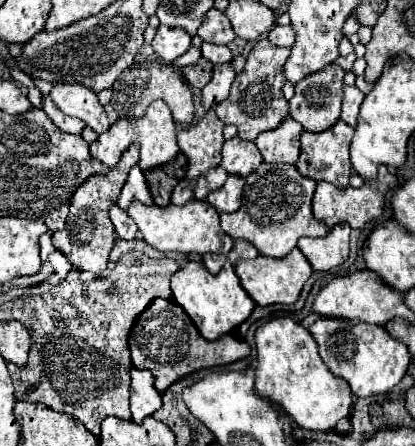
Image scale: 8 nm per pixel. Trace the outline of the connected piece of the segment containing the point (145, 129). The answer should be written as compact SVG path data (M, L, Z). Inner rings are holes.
M153 101L145 113L145 117L141 119L119 119L115 125L111 125L111 129L101 135L95 143L91 143L91 157L105 163L107 167L115 167L119 163L121 153L131 145L131 143L139 143L141 145L141 169L143 171L151 171L159 165L169 163L171 159L175 159L175 155L179 153L177 147L177 133L175 133L175 123L171 117L171 111L167 107L167 103L161 101Z

